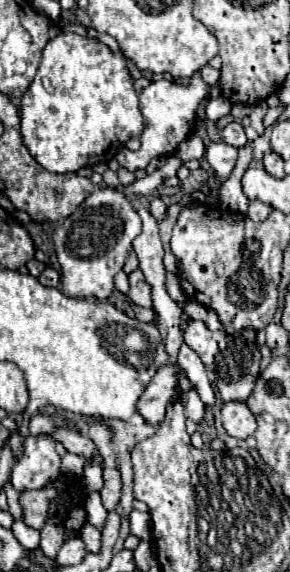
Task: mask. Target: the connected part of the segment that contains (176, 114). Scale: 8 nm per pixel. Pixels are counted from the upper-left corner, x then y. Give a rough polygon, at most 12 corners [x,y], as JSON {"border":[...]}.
{"border":[[151,81],[139,95],[141,149],[119,149],[135,173],[173,155],[191,133],[209,87]]}

